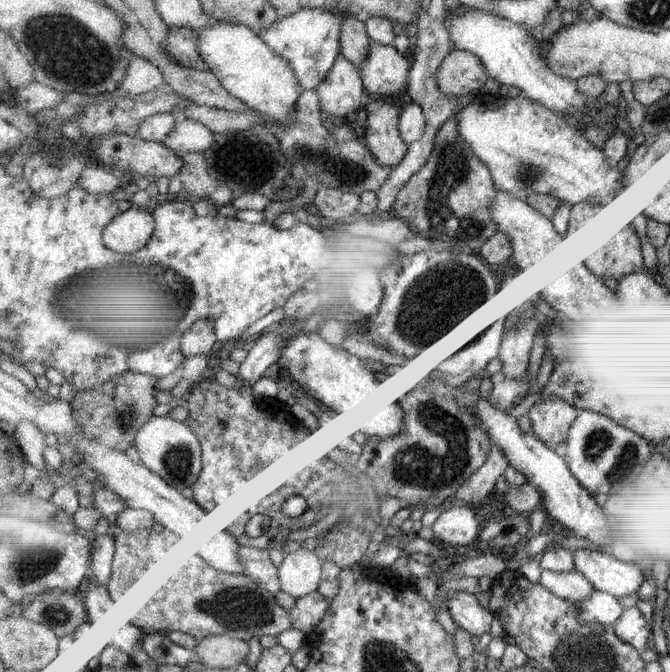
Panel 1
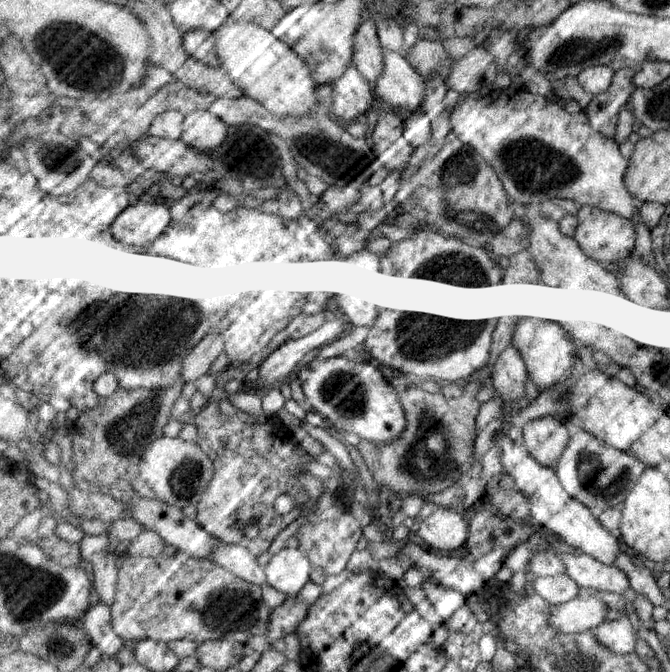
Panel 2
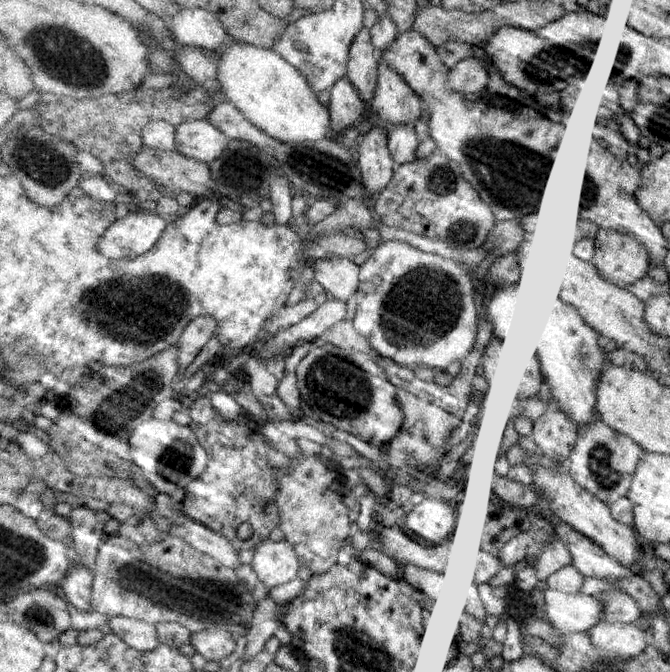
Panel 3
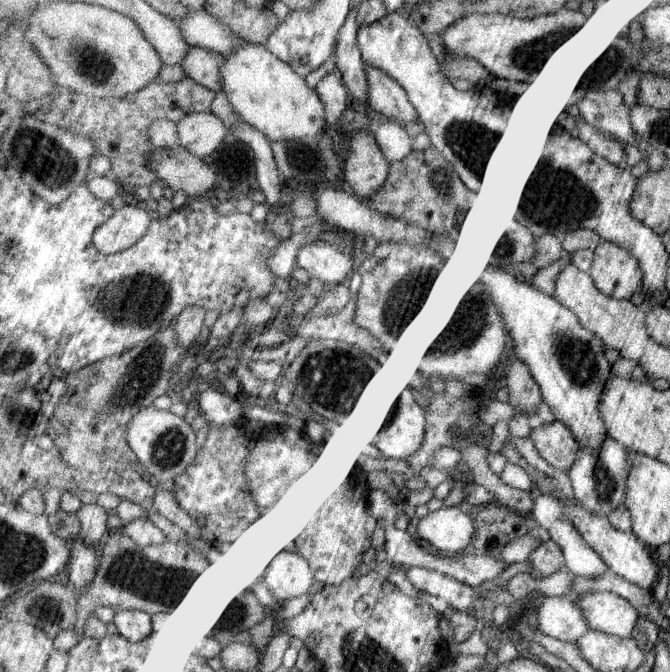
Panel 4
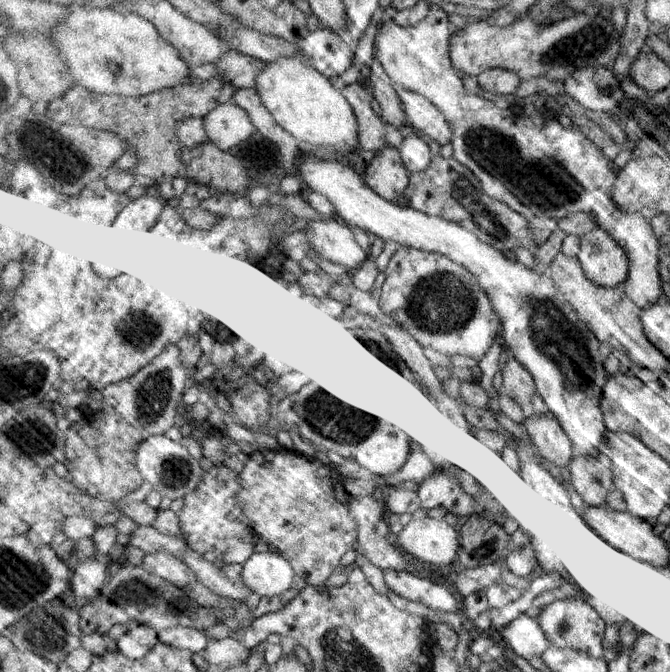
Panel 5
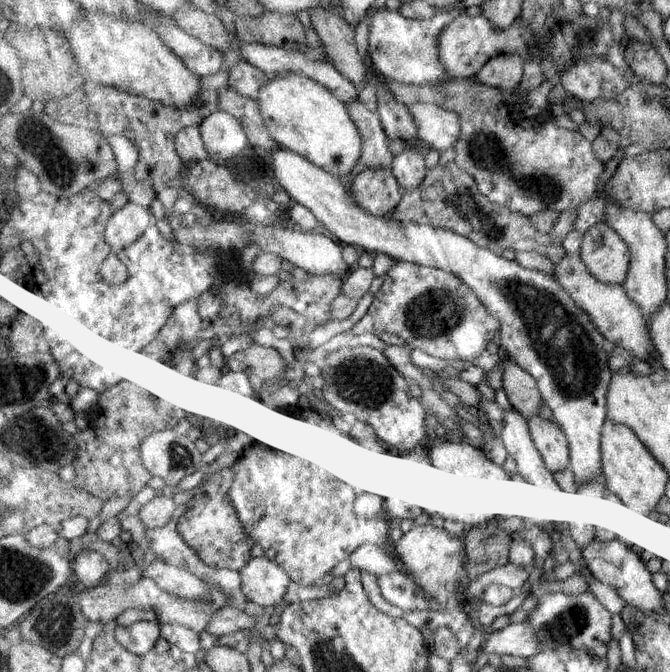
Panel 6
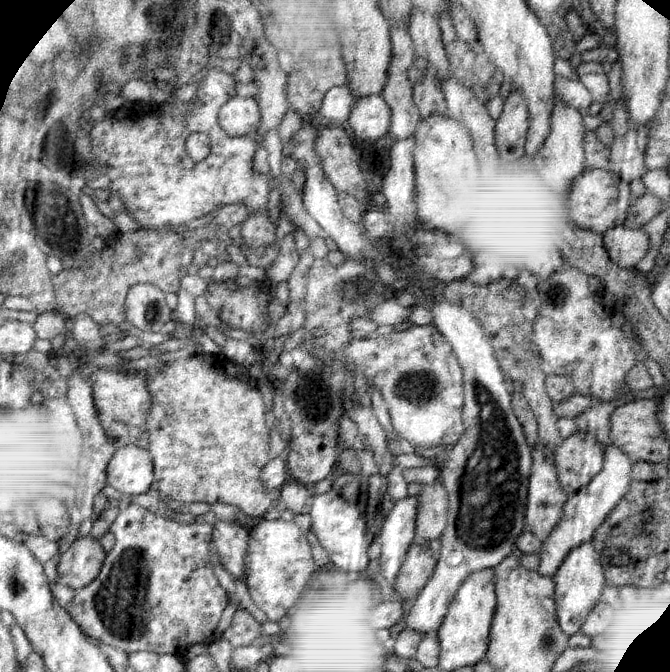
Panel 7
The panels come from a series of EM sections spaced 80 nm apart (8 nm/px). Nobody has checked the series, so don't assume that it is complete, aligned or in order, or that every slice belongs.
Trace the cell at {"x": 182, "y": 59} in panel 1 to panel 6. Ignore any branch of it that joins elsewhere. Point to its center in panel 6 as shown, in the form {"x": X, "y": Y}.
{"x": 246, "y": 78}

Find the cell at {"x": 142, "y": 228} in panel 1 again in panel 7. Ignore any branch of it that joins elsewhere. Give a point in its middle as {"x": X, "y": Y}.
{"x": 241, "y": 117}

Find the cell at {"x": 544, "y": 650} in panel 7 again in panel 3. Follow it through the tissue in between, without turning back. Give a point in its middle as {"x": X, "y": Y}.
{"x": 661, "y": 420}

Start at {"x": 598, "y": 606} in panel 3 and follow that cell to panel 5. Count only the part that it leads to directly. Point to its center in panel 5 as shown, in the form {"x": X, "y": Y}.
{"x": 526, "y": 638}

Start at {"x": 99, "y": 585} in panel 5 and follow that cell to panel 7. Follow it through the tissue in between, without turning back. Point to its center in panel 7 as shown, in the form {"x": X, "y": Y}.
{"x": 12, "y": 337}

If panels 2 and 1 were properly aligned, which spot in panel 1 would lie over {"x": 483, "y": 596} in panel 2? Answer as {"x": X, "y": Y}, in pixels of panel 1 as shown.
{"x": 491, "y": 594}

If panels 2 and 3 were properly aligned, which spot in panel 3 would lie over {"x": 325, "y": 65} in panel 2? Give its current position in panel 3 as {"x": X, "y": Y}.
{"x": 318, "y": 73}

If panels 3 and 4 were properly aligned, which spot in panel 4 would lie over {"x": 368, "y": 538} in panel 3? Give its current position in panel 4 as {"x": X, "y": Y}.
{"x": 384, "y": 545}

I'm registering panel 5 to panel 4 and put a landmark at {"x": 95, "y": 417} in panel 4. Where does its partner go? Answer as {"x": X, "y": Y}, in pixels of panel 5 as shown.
{"x": 105, "y": 442}

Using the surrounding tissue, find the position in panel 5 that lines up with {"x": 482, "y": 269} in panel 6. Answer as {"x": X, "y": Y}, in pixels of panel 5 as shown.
{"x": 486, "y": 265}

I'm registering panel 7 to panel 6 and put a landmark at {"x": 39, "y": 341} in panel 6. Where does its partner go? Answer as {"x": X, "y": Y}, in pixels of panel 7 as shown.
{"x": 115, "y": 144}

